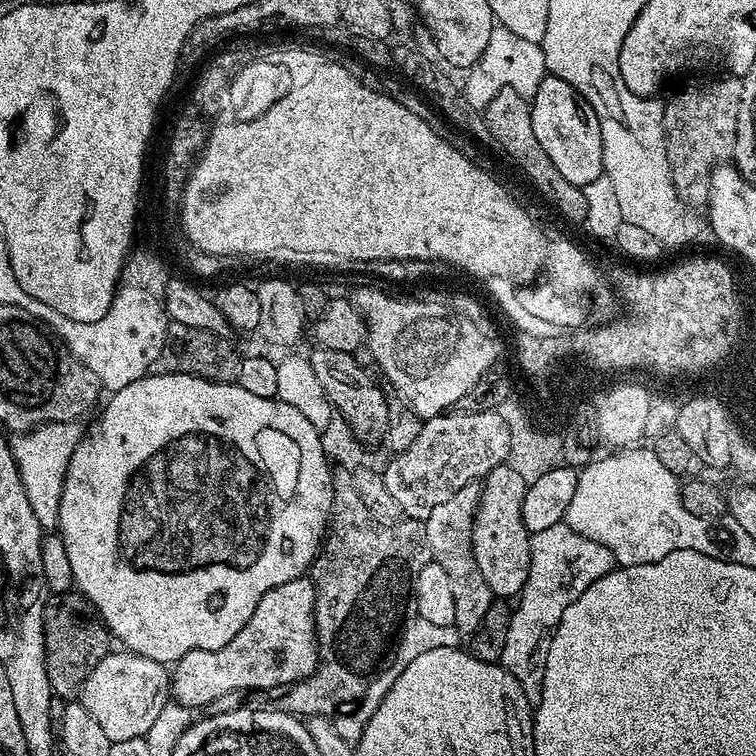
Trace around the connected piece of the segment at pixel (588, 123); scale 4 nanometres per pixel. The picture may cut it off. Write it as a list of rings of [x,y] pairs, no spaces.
[[[551,74],[545,75],[530,103],[534,135],[566,182],[584,189],[594,182],[594,178],[604,175],[602,126],[598,126],[598,114],[594,114],[578,90],[570,86],[570,82],[562,82],[562,78]]]

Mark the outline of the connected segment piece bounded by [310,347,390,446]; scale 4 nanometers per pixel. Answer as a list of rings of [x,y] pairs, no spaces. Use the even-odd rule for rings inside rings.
[[[313,347],[310,359],[314,372],[318,374],[319,383],[325,390],[326,398],[332,404],[337,413],[346,412],[346,418],[350,418],[350,430],[357,436],[364,446],[376,444],[385,439],[387,430],[387,406],[389,397],[384,397],[385,389],[375,384],[368,377],[368,372],[356,361],[357,357],[350,352],[342,350],[326,350]]]

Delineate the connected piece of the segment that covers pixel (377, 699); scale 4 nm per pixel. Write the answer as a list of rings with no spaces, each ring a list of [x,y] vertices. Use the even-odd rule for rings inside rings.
[[[409,615],[403,621],[398,633],[396,657],[372,677],[372,681],[366,686],[366,694],[362,694],[359,700],[351,705],[350,710],[341,711],[335,717],[334,723],[339,737],[351,742],[360,740],[362,730],[366,730],[366,722],[370,722],[370,718],[374,718],[374,710],[378,710],[378,706],[382,706],[382,698],[386,698],[390,686],[394,686],[398,674],[402,674],[402,670],[406,666],[410,666],[410,662],[414,662],[414,658],[418,658],[418,654],[426,654],[426,650],[457,647],[461,643],[460,640],[462,640],[461,633],[457,632],[453,626],[438,626],[435,622],[426,622],[426,618],[421,616]]]

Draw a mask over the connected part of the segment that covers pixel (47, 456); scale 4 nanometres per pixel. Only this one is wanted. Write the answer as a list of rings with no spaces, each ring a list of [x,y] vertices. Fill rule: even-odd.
[[[80,422],[41,424],[39,428],[34,428],[30,432],[22,432],[11,437],[12,453],[20,471],[22,486],[26,490],[26,498],[30,498],[34,518],[38,518],[40,527],[45,530],[59,529],[62,486],[66,470],[85,431],[85,425]]]

